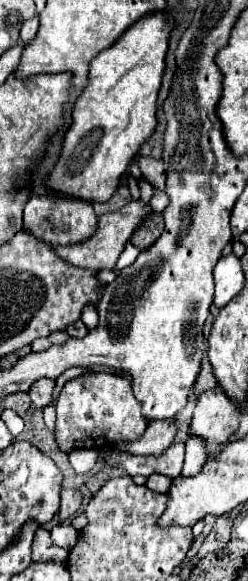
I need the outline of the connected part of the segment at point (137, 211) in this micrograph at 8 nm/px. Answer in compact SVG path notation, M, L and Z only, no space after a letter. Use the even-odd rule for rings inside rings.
M130 202L124 208L120 208L118 212L112 214L104 214L98 218L98 226L94 230L94 234L78 244L70 244L70 246L54 246L54 252L66 260L72 266L80 266L80 268L90 268L90 270L112 270L120 252L124 250L126 242L130 240L132 232L136 230L136 226L142 222L142 218L146 214L150 214L152 208L144 202Z

